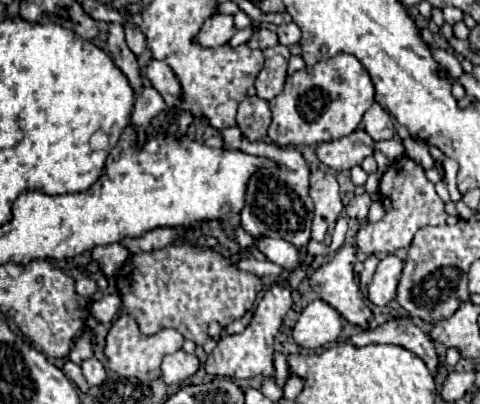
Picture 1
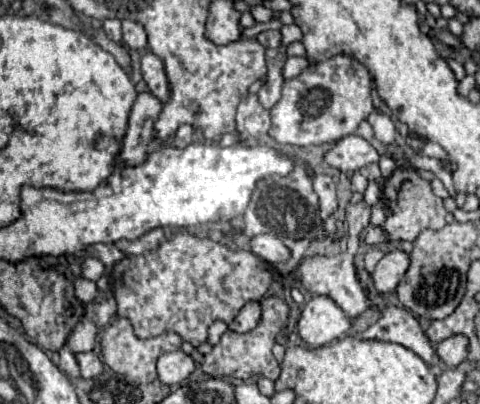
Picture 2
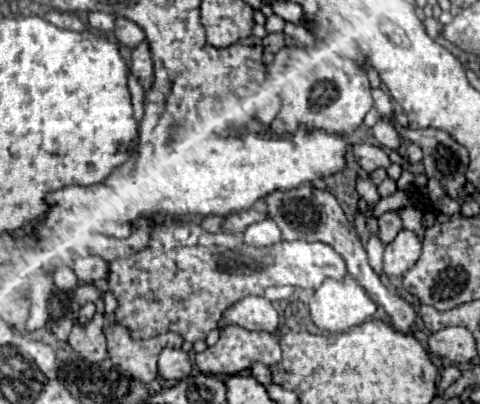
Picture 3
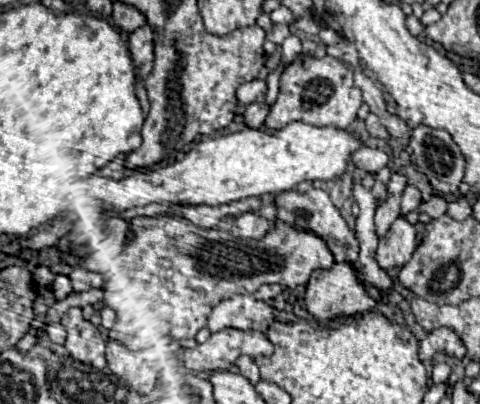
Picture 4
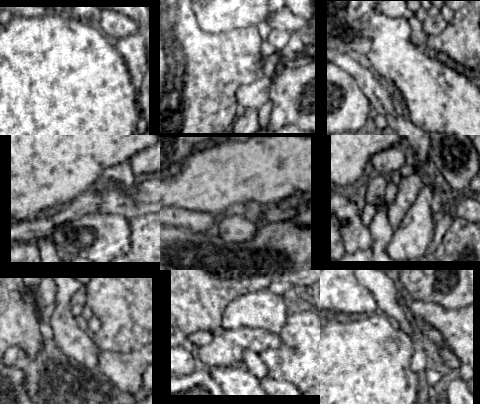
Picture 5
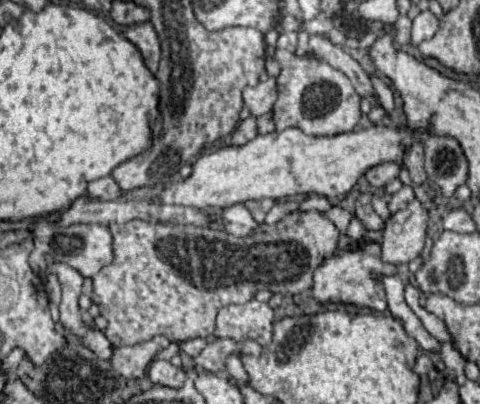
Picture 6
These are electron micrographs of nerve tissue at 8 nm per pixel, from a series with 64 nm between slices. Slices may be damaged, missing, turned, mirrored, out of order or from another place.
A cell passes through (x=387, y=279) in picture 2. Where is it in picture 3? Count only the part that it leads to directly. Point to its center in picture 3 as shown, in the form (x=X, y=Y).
(x=399, y=258)

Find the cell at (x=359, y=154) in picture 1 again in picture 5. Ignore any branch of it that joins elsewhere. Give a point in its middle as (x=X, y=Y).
(x=392, y=160)

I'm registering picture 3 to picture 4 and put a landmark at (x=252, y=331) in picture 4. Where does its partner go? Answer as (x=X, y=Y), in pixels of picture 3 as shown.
(x=260, y=333)

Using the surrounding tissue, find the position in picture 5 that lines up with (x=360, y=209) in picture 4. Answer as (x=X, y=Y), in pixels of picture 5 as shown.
(x=373, y=206)

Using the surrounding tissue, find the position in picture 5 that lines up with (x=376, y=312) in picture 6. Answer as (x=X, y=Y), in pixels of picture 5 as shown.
(x=368, y=312)

